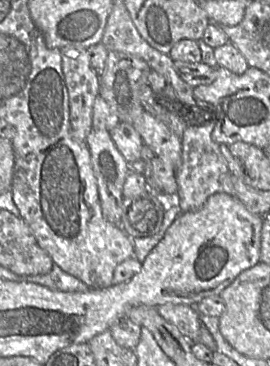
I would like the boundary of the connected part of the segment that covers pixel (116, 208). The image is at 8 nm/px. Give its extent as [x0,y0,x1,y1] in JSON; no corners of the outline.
[87,129,131,227]

